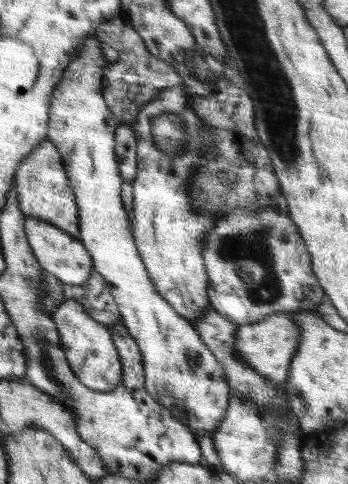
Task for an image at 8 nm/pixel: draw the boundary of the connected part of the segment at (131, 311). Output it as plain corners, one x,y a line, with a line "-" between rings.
96,33
90,34
87,43
78,48
75,58
69,63
61,80
56,84
51,95
50,112
48,112
47,139
57,147
61,155
69,187
73,191
78,206
78,239
90,254
94,271
100,273
105,279
113,300
117,303
122,317
121,321
140,348
145,373
143,387
152,399
167,407
168,411
180,420
180,423
189,427
197,440
199,435
210,435
213,438
227,410
231,389
225,378
224,368
206,347
192,323
184,319
184,316
178,315
159,294
136,248
131,234
129,215
124,210
120,196
120,185
123,181
119,176
115,156
115,131
120,123
116,121
102,97
102,73
104,66
109,62
102,56
100,44

